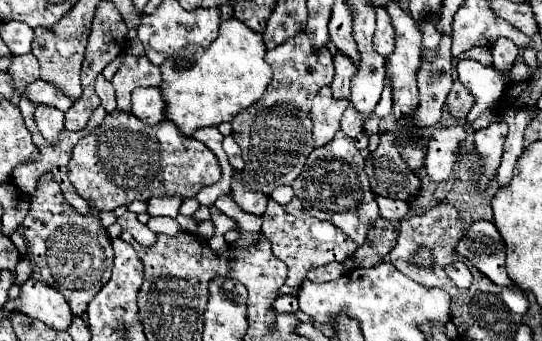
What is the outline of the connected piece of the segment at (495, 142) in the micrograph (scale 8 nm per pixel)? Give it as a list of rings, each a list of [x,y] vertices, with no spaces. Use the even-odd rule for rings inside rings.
[[[491,123],[487,129],[475,133],[475,145],[483,159],[483,175],[479,177],[479,189],[487,187],[487,183],[491,181],[499,167],[507,131],[509,131],[507,123]]]

